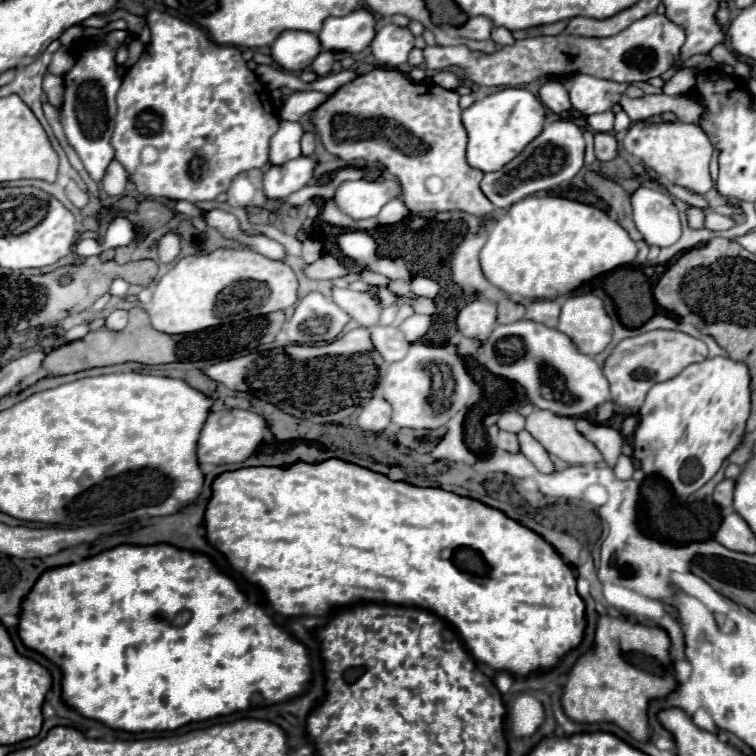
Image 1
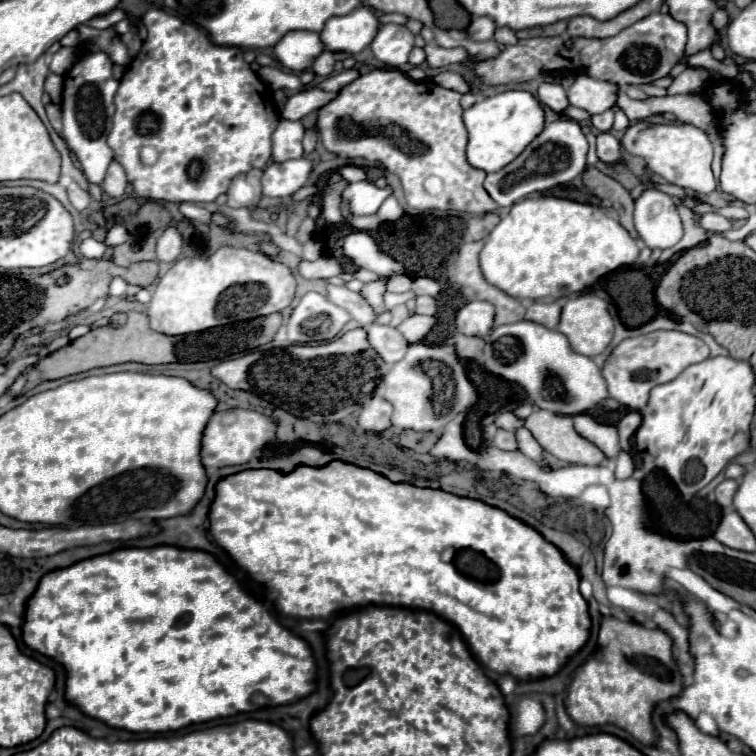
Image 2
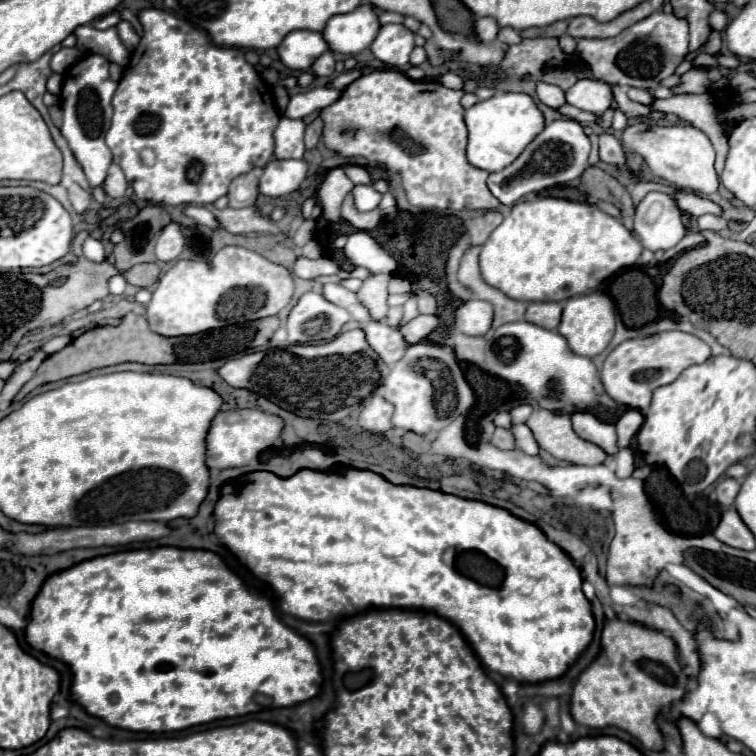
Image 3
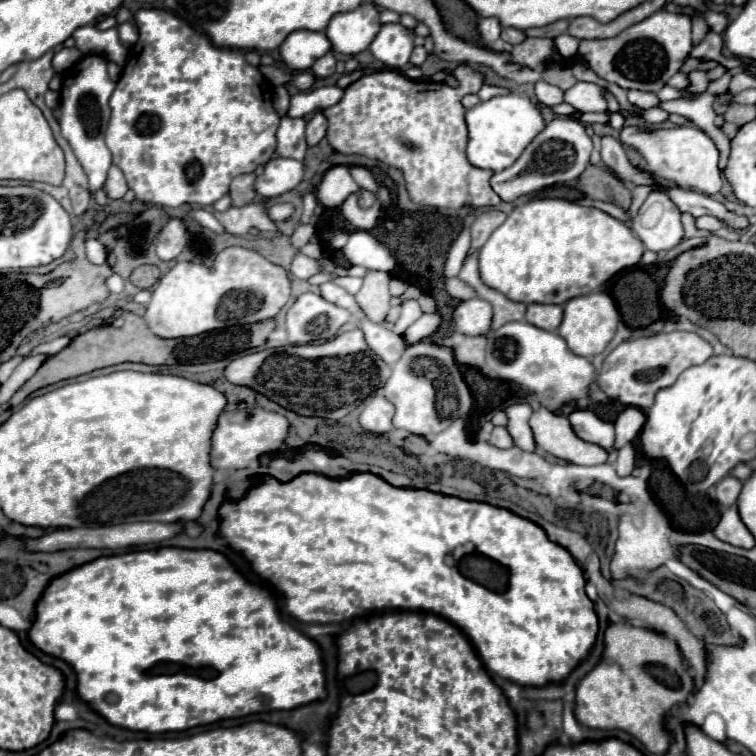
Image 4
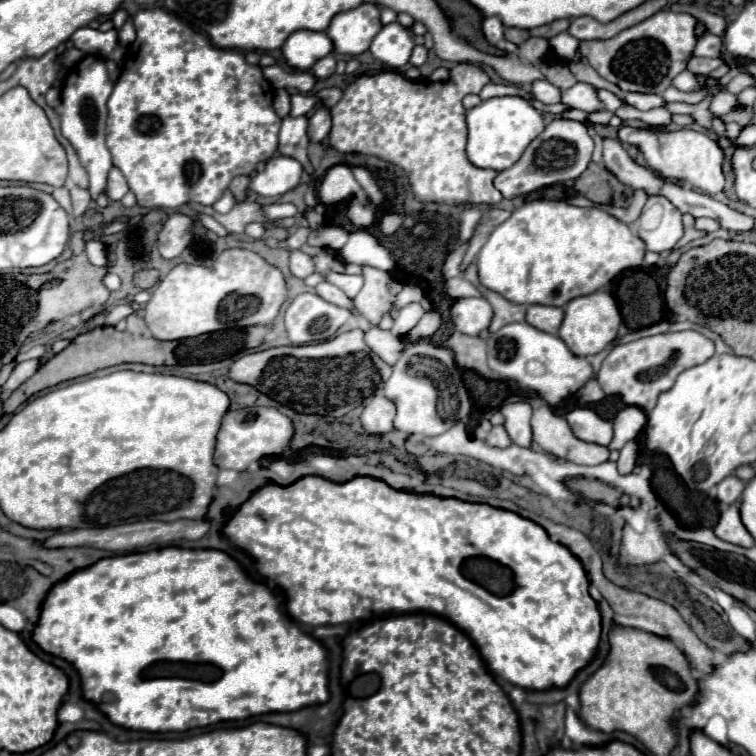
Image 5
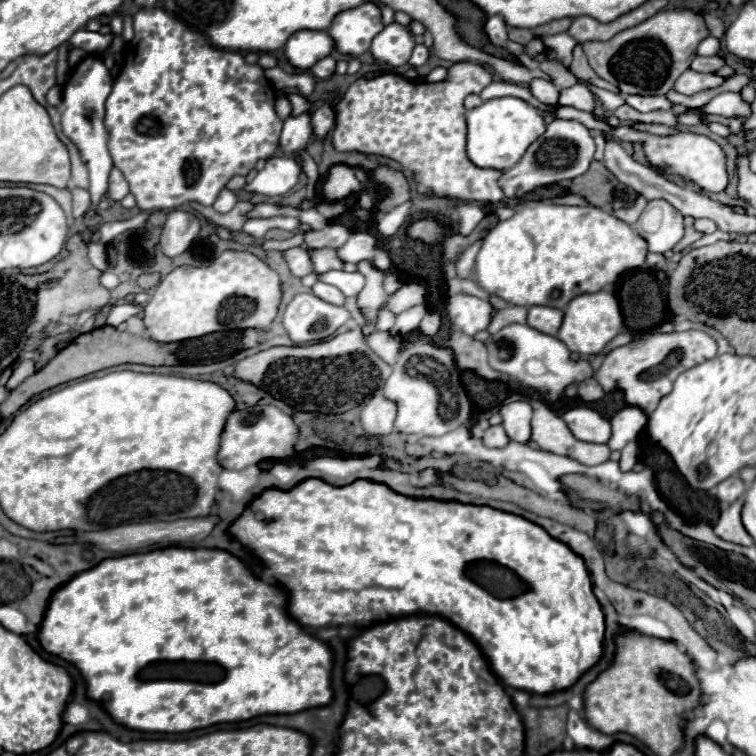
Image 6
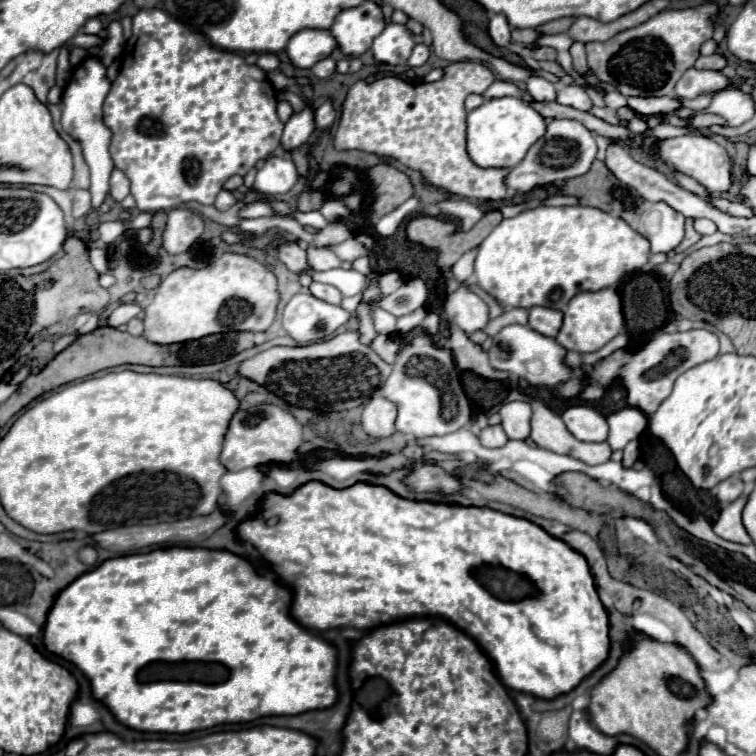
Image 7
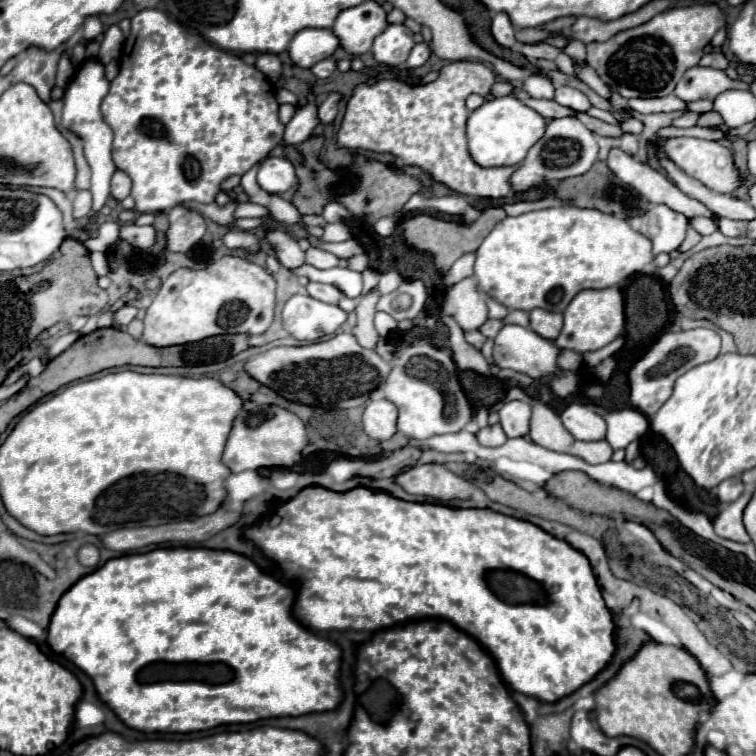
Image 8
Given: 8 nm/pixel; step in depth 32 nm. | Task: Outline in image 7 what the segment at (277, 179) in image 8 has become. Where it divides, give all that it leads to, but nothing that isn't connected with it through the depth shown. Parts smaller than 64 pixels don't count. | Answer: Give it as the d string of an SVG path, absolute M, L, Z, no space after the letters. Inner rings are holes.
M270 156L258 170L254 188L266 196L288 192L298 182L296 166L288 156Z

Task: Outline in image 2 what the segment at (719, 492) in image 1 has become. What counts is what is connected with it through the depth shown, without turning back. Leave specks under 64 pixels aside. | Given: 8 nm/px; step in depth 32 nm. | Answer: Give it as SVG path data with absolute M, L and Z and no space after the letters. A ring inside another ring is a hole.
M726 478L724 482L720 482L716 486L716 502L724 508L724 510L730 510L732 508L732 500L734 500L734 494L738 492L738 480L730 480Z

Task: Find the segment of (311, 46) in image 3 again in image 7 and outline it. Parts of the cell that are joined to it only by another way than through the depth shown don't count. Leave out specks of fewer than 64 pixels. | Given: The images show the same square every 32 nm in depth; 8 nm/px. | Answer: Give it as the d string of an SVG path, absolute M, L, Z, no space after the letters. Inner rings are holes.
M300 30L288 42L288 56L296 68L312 68L316 62L328 58L338 46L330 30Z

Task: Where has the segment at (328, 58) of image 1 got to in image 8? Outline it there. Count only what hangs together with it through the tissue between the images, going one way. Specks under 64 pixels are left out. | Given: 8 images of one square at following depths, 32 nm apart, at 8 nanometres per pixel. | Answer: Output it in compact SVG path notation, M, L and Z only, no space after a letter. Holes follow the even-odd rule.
M328 58L328 60L318 62L318 64L312 68L312 74L314 74L316 78L328 78L334 70L336 70L336 60L334 60L334 58Z

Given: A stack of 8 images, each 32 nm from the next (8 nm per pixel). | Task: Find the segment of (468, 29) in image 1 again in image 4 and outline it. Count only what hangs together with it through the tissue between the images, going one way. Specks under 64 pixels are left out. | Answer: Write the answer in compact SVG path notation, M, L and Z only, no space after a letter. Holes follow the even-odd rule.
M482 18L480 20L480 24L478 24L478 28L480 28L480 34L482 34L482 38L488 42L488 44L494 44L496 40L500 40L500 22L496 20L496 18Z

